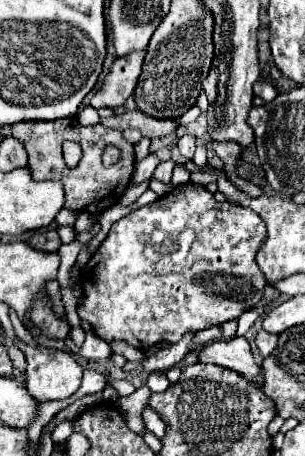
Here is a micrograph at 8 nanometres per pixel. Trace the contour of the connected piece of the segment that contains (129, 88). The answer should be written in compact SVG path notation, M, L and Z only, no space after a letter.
M129 52L117 58L105 76L101 90L91 98L93 108L115 108L123 106L129 94L133 94L137 78L141 74L143 52Z

